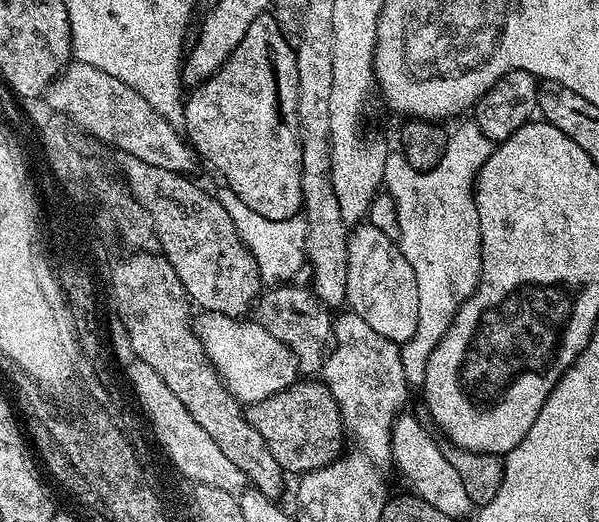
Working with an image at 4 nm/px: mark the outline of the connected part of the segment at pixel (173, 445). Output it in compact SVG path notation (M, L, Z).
M134 361L131 364L131 367L128 367L131 389L134 390L134 395L154 433L155 441L170 460L171 466L194 485L203 483L235 493L247 490L246 475L240 473L240 469L236 469L236 465L232 465L232 461L228 461L228 456L220 450L220 445L216 445L216 441L212 441L212 437L204 433L204 429L200 429L196 421L192 421L192 413L188 413L184 405L180 405L180 397L176 397L176 393L172 393L172 389L164 385L160 373L156 373L156 369L152 369L147 363Z

